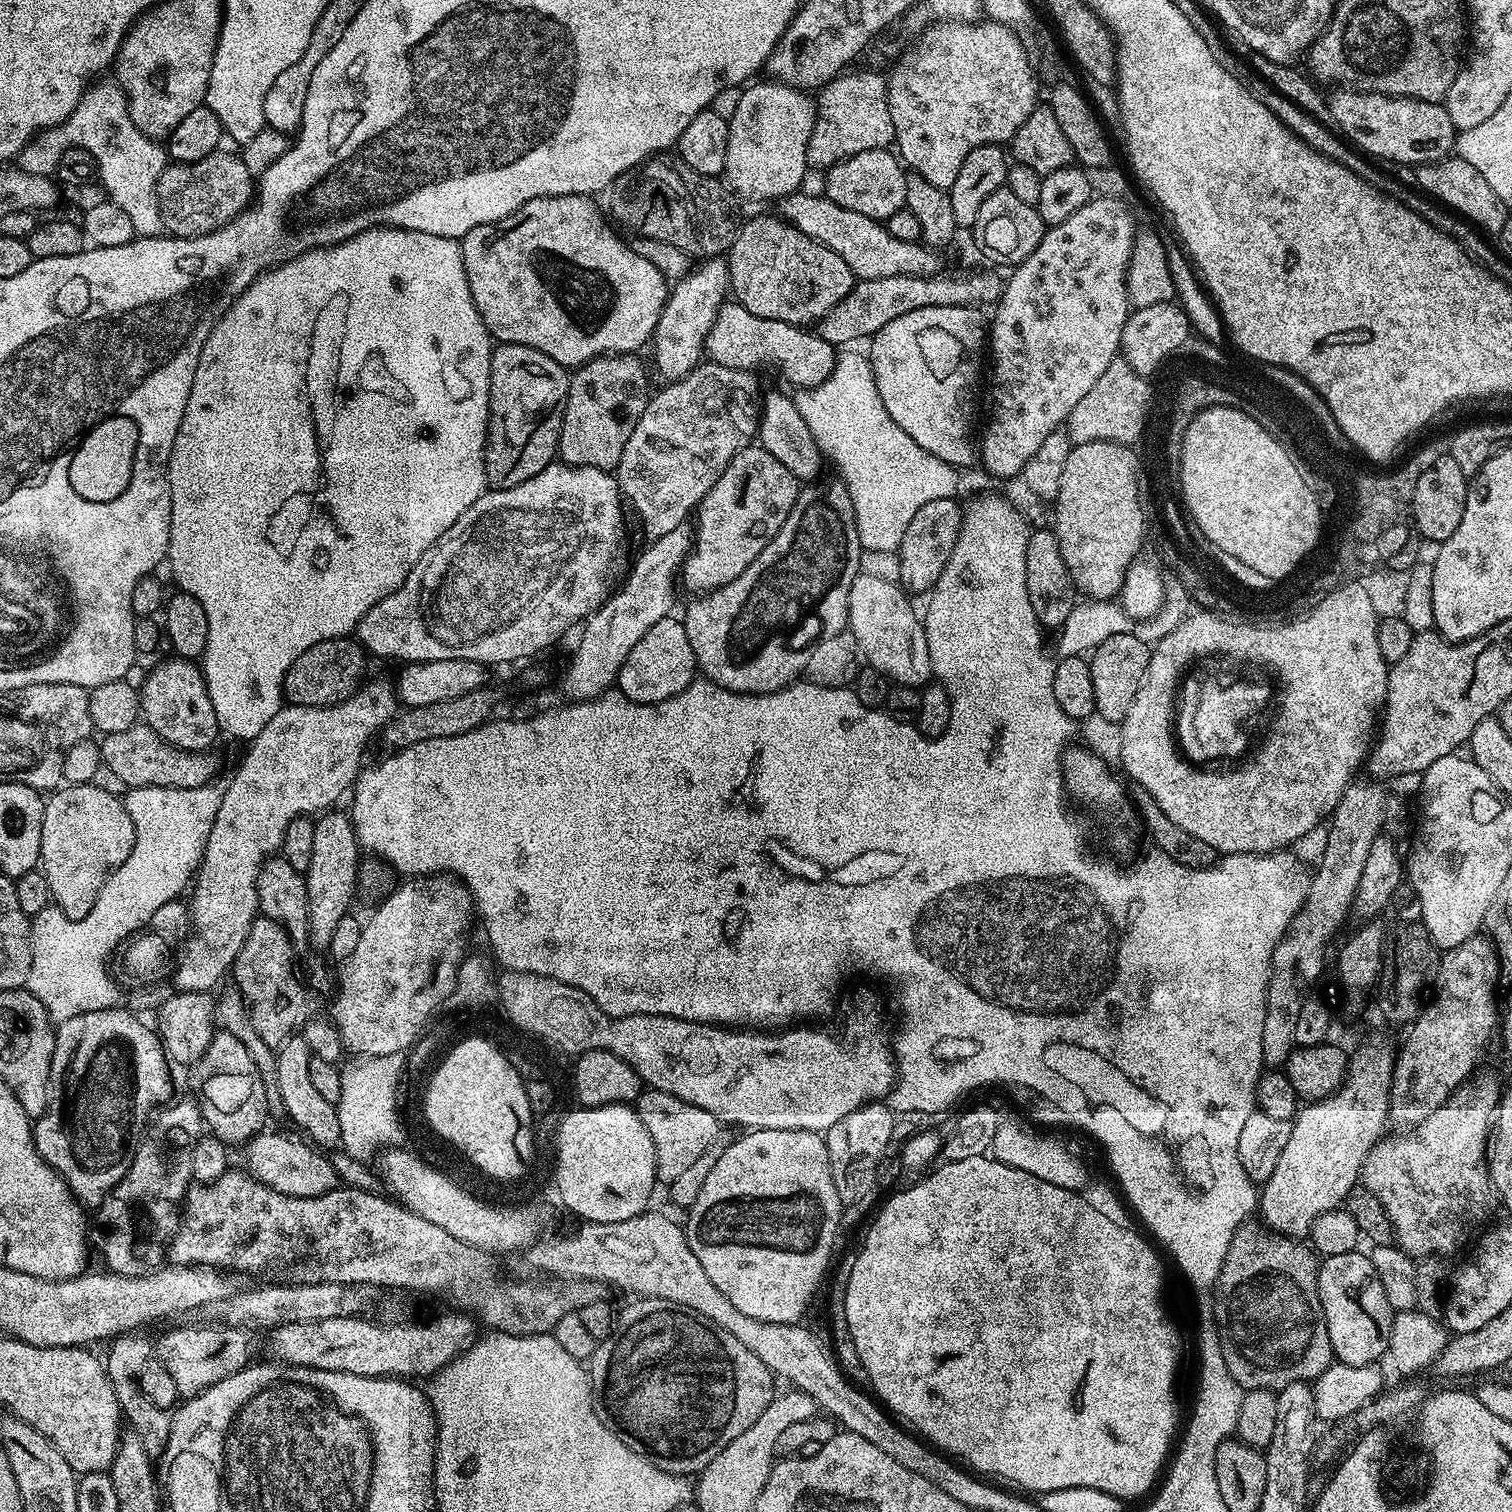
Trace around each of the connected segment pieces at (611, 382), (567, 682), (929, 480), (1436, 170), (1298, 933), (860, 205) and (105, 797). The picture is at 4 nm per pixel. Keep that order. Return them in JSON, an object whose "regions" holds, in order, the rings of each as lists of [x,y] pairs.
{"regions":[[[[636,354],[599,356],[571,373],[558,449],[563,463],[575,468],[615,469],[650,399],[648,372],[640,358]]],[[[689,523],[679,524],[670,534],[660,535],[651,541],[638,556],[622,586],[605,599],[603,604],[583,621],[584,633],[572,652],[572,661],[560,680],[563,699],[568,702],[594,700],[609,691],[616,683],[616,676],[626,662],[626,654],[642,639],[642,634],[671,615],[674,604],[674,582],[680,567],[694,543],[694,532]]],[[[844,350],[836,357],[836,365],[830,374],[818,386],[805,388],[795,393],[798,414],[810,426],[810,434],[814,434],[814,442],[829,461],[836,463],[839,479],[848,487],[850,498],[854,502],[854,518],[858,526],[858,538],[861,549],[868,552],[895,553],[902,542],[902,534],[906,534],[906,526],[914,519],[914,514],[926,506],[926,502],[934,502],[938,498],[953,498],[957,495],[956,487],[960,484],[960,476],[953,465],[942,462],[930,450],[922,450],[894,418],[882,406],[882,394],[876,385],[876,375],[872,369],[871,359],[860,352]]],[[[1455,154],[1436,160],[1433,164],[1422,164],[1415,169],[1416,184],[1421,193],[1427,194],[1433,201],[1439,202],[1445,209],[1451,210],[1455,215],[1465,219],[1475,226],[1481,233],[1498,234],[1510,214],[1510,210],[1494,194],[1494,190],[1486,183],[1486,178]]],[[[1357,778],[1342,794],[1335,812],[1330,817],[1332,829],[1324,844],[1324,857],[1311,877],[1308,898],[1288,932],[1276,948],[1272,959],[1272,975],[1268,977],[1268,1013],[1262,1028],[1262,1054],[1265,1065],[1272,1070],[1280,1070],[1287,1065],[1297,1047],[1294,1030],[1298,1027],[1300,1005],[1305,999],[1308,987],[1324,972],[1324,959],[1328,956],[1328,943],[1336,936],[1336,931],[1344,924],[1344,918],[1353,907],[1356,887],[1366,867],[1366,857],[1374,838],[1382,834],[1384,828],[1383,783],[1375,779]]],[[[888,148],[862,150],[862,154],[854,154],[850,158],[840,160],[827,169],[824,180],[823,195],[838,202],[846,210],[855,210],[858,214],[866,214],[870,218],[887,222],[890,214],[905,207],[906,175],[905,165],[899,155]]],[[[93,784],[61,786],[47,797],[42,818],[39,867],[50,886],[55,907],[63,910],[71,920],[86,918],[86,914],[94,910],[94,902],[98,902],[98,894],[108,875],[130,858],[130,850],[134,850],[134,822],[130,822],[130,814],[126,814],[121,797],[106,794],[106,790],[98,790]]]]}

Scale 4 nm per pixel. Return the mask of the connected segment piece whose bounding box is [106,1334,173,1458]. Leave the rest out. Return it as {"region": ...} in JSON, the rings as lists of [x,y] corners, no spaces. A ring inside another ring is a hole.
{"region":[[[125,1334],[117,1336],[107,1345],[108,1356],[106,1355],[106,1367],[110,1386],[114,1386],[114,1398],[118,1398],[120,1411],[123,1419],[130,1423],[131,1431],[142,1438],[142,1446],[146,1446],[146,1454],[151,1458],[158,1458],[163,1454],[166,1442],[170,1438],[170,1426],[172,1425],[173,1413],[167,1412],[160,1404],[151,1404],[144,1397],[144,1392],[140,1389],[139,1372],[148,1364],[148,1359],[153,1359],[154,1344],[150,1339],[140,1336],[144,1334]]]}

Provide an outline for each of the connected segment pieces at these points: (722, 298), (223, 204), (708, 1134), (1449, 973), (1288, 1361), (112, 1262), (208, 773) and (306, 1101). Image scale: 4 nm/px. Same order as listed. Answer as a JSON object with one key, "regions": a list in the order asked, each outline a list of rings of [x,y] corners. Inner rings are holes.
{"regions":[[[[704,258],[687,272],[683,278],[675,281],[671,289],[668,301],[664,304],[662,314],[658,318],[658,326],[650,341],[652,356],[656,359],[656,368],[664,382],[675,382],[688,376],[701,363],[705,355],[704,343],[710,334],[710,330],[716,324],[720,313],[720,307],[726,303],[730,296],[730,285],[728,282],[728,262],[724,258]]],[[[217,150],[193,164],[169,163],[158,178],[156,193],[164,232],[173,236],[206,236],[226,226],[254,200],[254,173],[239,155]]],[[[657,1088],[643,1089],[634,1107],[655,1144],[656,1179],[661,1185],[671,1186],[675,1178],[694,1166],[698,1158],[717,1143],[719,1120],[709,1111],[684,1103],[672,1094]]],[[[1487,935],[1471,936],[1462,946],[1449,948],[1441,955],[1434,998],[1427,1001],[1426,1007],[1412,1021],[1404,1045],[1394,1056],[1396,1069],[1388,1107],[1391,1127],[1407,1130],[1426,1122],[1426,1118],[1477,1071],[1476,1063],[1498,1028],[1496,988],[1499,978],[1500,959]]],[[[1263,1223],[1241,1224],[1214,1285],[1212,1309],[1220,1329],[1226,1366],[1240,1387],[1279,1390],[1291,1383],[1315,1382],[1334,1363],[1330,1334],[1318,1298],[1318,1256],[1307,1243],[1273,1234]]],[[[188,1100],[169,1103],[151,1117],[140,1145],[136,1147],[130,1170],[126,1170],[124,1177],[112,1187],[108,1197],[98,1206],[97,1212],[100,1213],[94,1216],[94,1231],[90,1240],[95,1251],[96,1248],[100,1251],[105,1264],[103,1267],[109,1272],[116,1272],[119,1276],[147,1276],[165,1263],[166,1249],[180,1229],[182,1205],[193,1183],[192,1152],[206,1132],[200,1105]]],[[[137,722],[130,730],[104,736],[99,741],[100,759],[128,788],[162,786],[163,788],[193,788],[211,784],[217,779],[216,760],[208,752],[187,752],[161,738],[149,724]]],[[[303,1035],[291,1036],[276,1052],[276,1085],[280,1091],[280,1103],[283,1111],[288,1111],[289,1118],[305,1132],[303,1135],[313,1145],[324,1150],[332,1150],[340,1143],[338,1114],[336,1105],[326,1102],[326,1098],[322,1098],[322,1094],[318,1094],[314,1082],[310,1082],[312,1057],[312,1051],[306,1046]]]]}

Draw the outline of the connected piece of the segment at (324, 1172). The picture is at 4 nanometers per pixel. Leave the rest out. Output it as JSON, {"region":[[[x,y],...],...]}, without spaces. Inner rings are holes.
{"region":[[[271,1130],[261,1132],[246,1145],[247,1171],[259,1184],[265,1184],[287,1196],[321,1196],[337,1187],[336,1171],[331,1159],[323,1151],[313,1147],[311,1143],[300,1140],[279,1136]]]}

